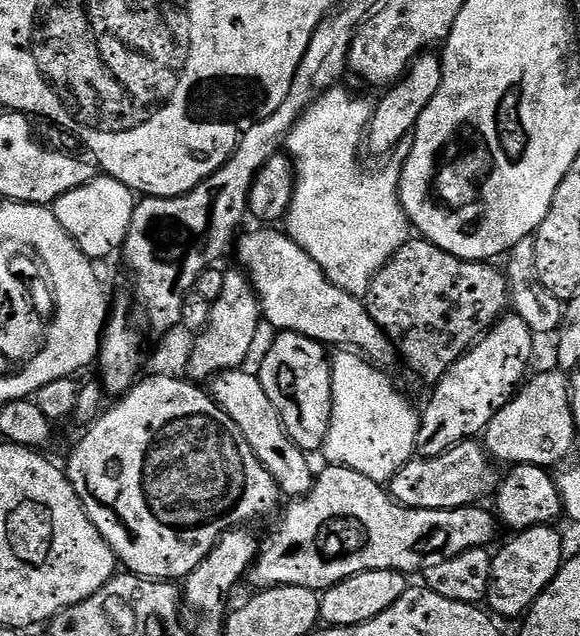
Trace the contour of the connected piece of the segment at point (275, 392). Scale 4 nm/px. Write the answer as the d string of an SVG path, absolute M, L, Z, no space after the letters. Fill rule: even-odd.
M277 332L273 345L261 360L261 385L267 390L267 398L279 410L279 418L289 437L306 454L320 453L325 446L327 430L331 426L333 395L331 394L330 353L326 345L294 332ZM326 352L326 353L325 353Z

